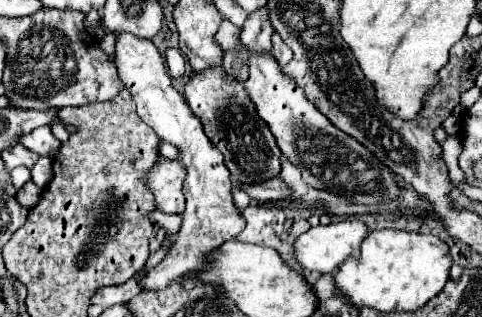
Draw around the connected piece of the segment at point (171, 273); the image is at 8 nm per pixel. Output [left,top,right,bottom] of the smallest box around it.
[116,34,244,292]

